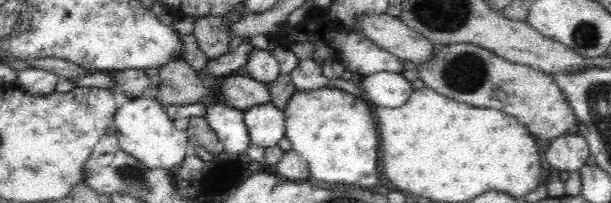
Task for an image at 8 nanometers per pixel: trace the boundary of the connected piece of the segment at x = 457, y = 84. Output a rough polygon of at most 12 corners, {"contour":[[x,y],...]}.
{"contour":[[480,46],[415,65],[428,88],[515,116],[546,145],[578,123],[550,75]]}

